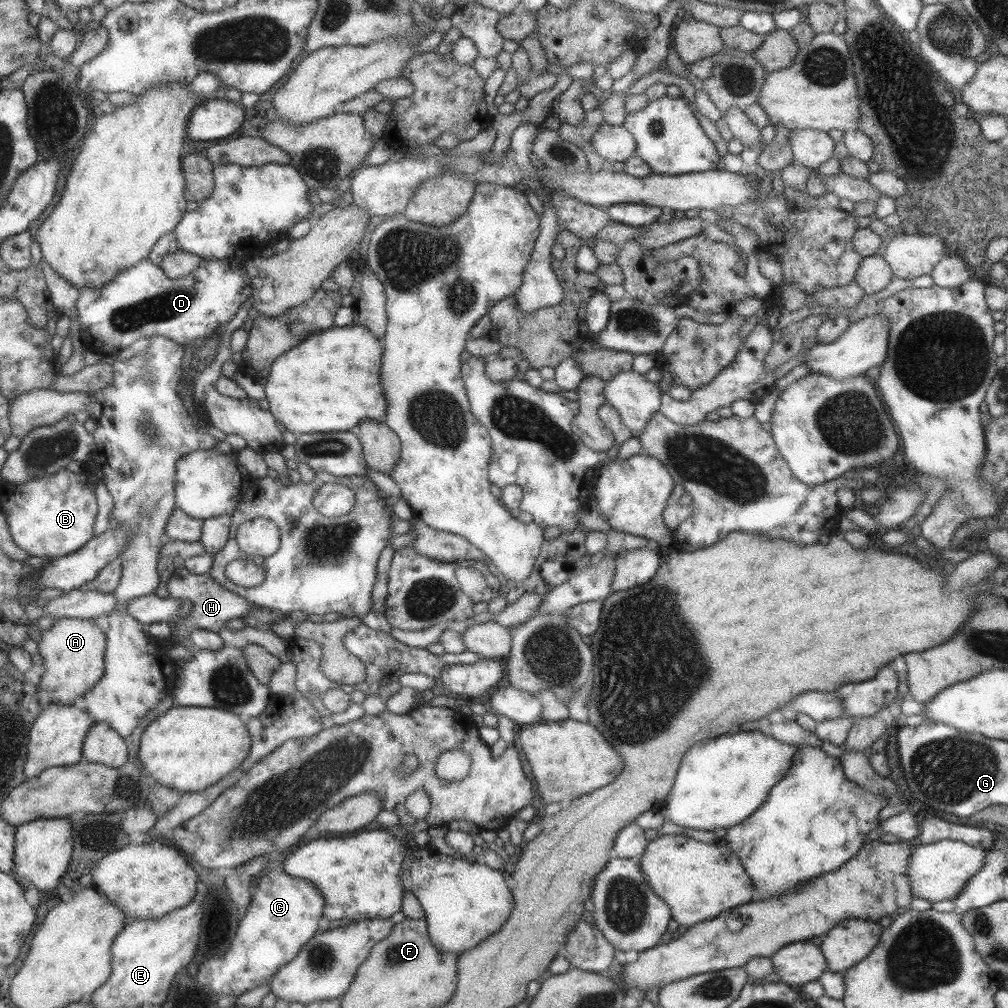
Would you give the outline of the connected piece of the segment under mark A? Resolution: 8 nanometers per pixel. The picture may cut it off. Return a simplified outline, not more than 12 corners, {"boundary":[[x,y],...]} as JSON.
{"boundary":[[59,619],[40,633],[37,691],[71,705],[101,678],[105,633]]}

